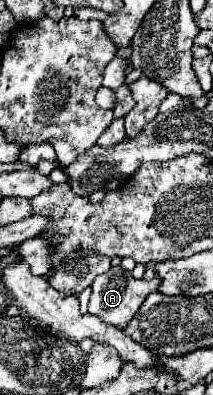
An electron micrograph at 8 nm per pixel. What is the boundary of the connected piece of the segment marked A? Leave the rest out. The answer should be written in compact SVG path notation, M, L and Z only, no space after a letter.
M114 265L108 273L102 273L94 279L92 283L92 295L90 295L90 303L88 303L88 313L90 315L96 315L100 317L104 323L108 325L114 325L114 327L120 327L124 329L130 319L134 317L134 313L140 309L142 301L158 289L158 283L160 279L154 277L150 281L144 281L144 279L134 279L130 271L124 271L120 265Z

